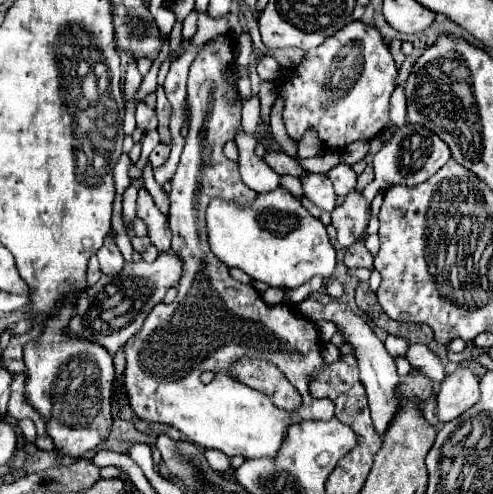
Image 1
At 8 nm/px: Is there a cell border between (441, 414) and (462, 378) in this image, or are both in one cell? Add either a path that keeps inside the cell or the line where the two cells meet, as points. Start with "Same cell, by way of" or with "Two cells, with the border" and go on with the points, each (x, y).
Same cell, by way of (461, 394)

